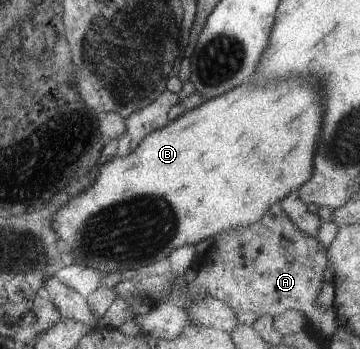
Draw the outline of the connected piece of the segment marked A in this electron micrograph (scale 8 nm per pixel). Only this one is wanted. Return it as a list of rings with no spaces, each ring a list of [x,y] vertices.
[[[278,202],[272,204],[259,220],[244,227],[223,231],[213,238],[212,243],[213,250],[204,252],[205,256],[201,258],[199,270],[195,269],[195,278],[186,284],[185,289],[179,289],[171,283],[168,293],[171,305],[184,310],[189,303],[194,301],[198,292],[203,292],[203,295],[215,297],[228,304],[234,314],[249,311],[257,317],[259,315],[274,317],[287,309],[295,309],[302,312],[308,321],[315,324],[315,316],[319,316],[321,312],[315,308],[318,305],[314,300],[323,282],[323,272],[325,272],[327,261],[326,250],[316,238],[311,238],[299,230],[289,220]]]

